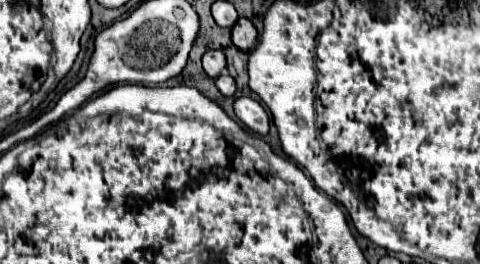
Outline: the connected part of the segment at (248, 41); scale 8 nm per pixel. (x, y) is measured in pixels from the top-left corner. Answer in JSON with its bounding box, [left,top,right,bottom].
[231,18,257,52]

